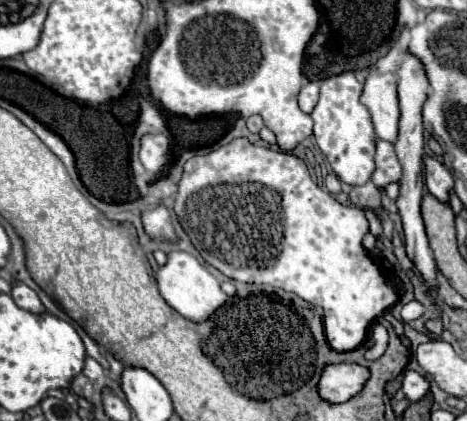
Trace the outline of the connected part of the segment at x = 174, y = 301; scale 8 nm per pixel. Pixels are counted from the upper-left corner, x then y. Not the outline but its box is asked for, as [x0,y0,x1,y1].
[154,251,226,321]

